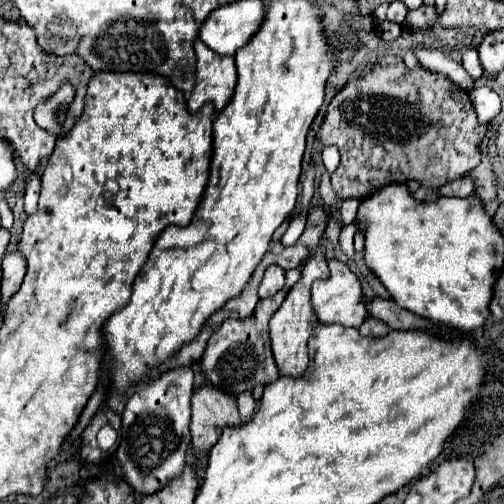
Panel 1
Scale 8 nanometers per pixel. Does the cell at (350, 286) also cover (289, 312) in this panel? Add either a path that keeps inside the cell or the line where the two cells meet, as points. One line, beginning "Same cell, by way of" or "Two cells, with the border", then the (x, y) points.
Two cells, with the border (319, 323), (316, 312), (313, 310), (313, 305), (311, 302), (311, 288), (317, 280), (328, 279), (328, 277), (330, 276), (329, 261)

